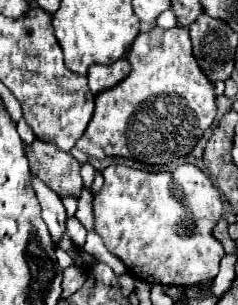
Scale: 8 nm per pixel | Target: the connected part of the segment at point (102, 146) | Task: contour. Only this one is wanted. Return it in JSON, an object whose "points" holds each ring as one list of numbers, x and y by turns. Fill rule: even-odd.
{"points":[[175,26,169,30,153,28,149,32,143,32,135,38,133,48,127,54,127,60,133,66,131,74,117,86,95,96,93,118,85,134,77,142,77,148,87,156,95,156,99,160,109,156,121,156,143,164,169,164,173,160,187,156,199,142,203,132,213,124,217,114,215,90,193,58,189,30]]}

